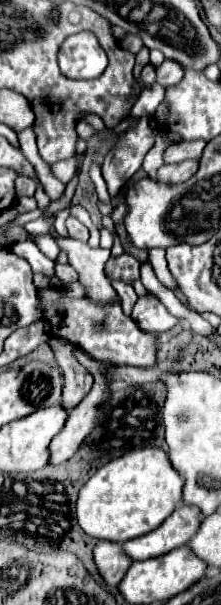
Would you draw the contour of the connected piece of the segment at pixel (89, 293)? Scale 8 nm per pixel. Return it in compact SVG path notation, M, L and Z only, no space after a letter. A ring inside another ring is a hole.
M55 233L53 239L59 245L59 249L67 253L69 263L79 273L79 283L85 289L85 297L97 301L99 305L113 305L119 299L119 295L103 273L105 261L109 259L111 251L101 247L91 249L87 243L75 241L71 237L63 237L59 233Z

